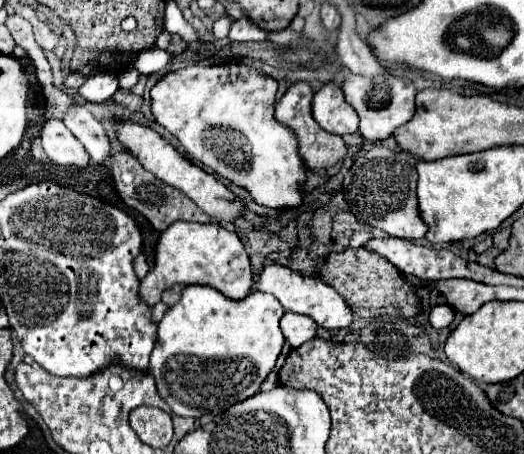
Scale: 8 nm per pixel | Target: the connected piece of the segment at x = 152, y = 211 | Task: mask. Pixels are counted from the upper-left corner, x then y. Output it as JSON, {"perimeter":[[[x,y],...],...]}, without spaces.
{"perimeter":[[[118,153],[118,155],[112,155],[108,161],[106,161],[108,169],[112,171],[112,177],[114,177],[114,183],[116,183],[116,189],[122,197],[122,201],[140,211],[156,231],[164,231],[170,223],[182,219],[182,221],[200,221],[200,223],[210,223],[210,219],[204,215],[204,211],[200,211],[182,191],[178,191],[176,187],[170,187],[170,185],[164,185],[160,183],[154,175],[150,175],[148,171],[144,171],[140,167],[140,163],[136,163],[136,159],[132,159],[128,153]]]}

